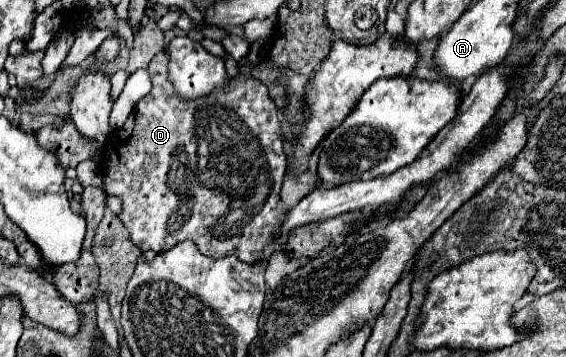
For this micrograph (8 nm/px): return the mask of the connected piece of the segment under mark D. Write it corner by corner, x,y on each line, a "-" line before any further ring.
154,55
148,65
152,91
136,103
132,115
123,125
125,139
113,135
107,143
108,149
104,151
100,163
104,193
122,201
118,219
130,233
130,239
142,251
152,249
162,253
176,243
190,239
206,257
218,259
234,255
244,263
268,259
274,253
272,233
286,215
286,205
280,201
286,155
282,149
278,109
268,95
268,87
254,77
238,75
224,91
214,91
206,97
184,101
174,93
174,87
168,81
166,65
168,55

